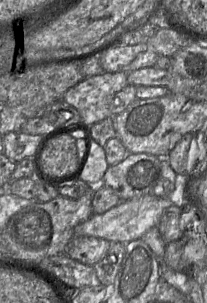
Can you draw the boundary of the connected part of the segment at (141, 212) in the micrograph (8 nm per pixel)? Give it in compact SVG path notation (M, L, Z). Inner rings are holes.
M147 194L139 198L121 201L118 205L103 214L93 214L88 220L75 228L75 236L91 236L126 244L140 239L151 228L159 225L165 209L173 205L168 198L160 198L154 194Z

